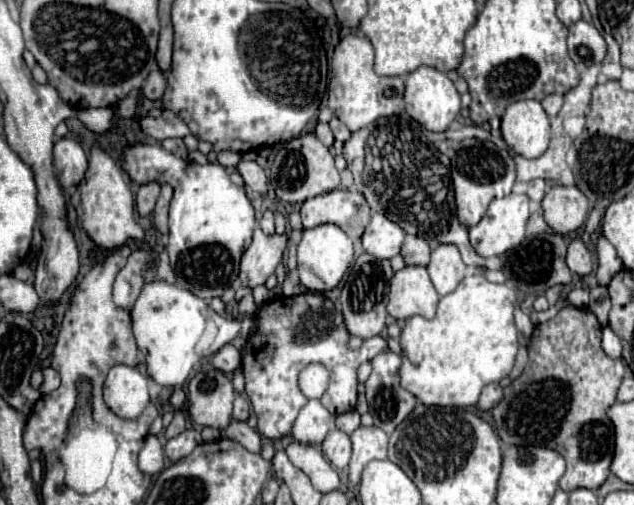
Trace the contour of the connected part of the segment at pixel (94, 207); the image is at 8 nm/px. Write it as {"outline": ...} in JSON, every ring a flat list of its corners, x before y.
{"outline":[[95,147,91,151,89,169,85,173,85,179,79,183,75,195,71,197,71,203,75,205,77,217,87,231,89,239,99,249,117,249,131,237,141,237,141,227,135,221,133,215,133,195,129,191,129,185,123,179,121,169,115,165,115,161]]}

